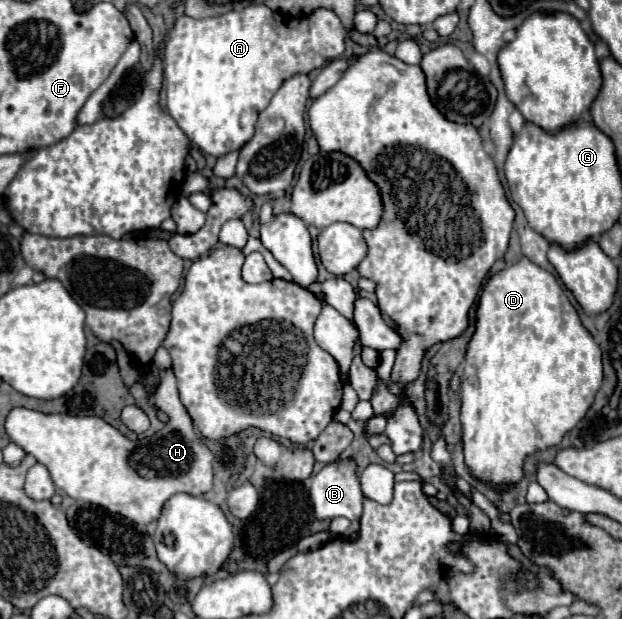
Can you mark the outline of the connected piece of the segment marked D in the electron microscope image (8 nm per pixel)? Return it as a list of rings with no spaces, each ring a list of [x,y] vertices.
[[[520,258],[514,266],[492,276],[480,294],[476,332],[466,350],[460,390],[466,466],[478,480],[492,484],[496,490],[516,484],[524,476],[524,458],[536,450],[560,444],[562,436],[590,410],[600,384],[602,352],[582,324],[576,308],[550,272],[528,258]]]

